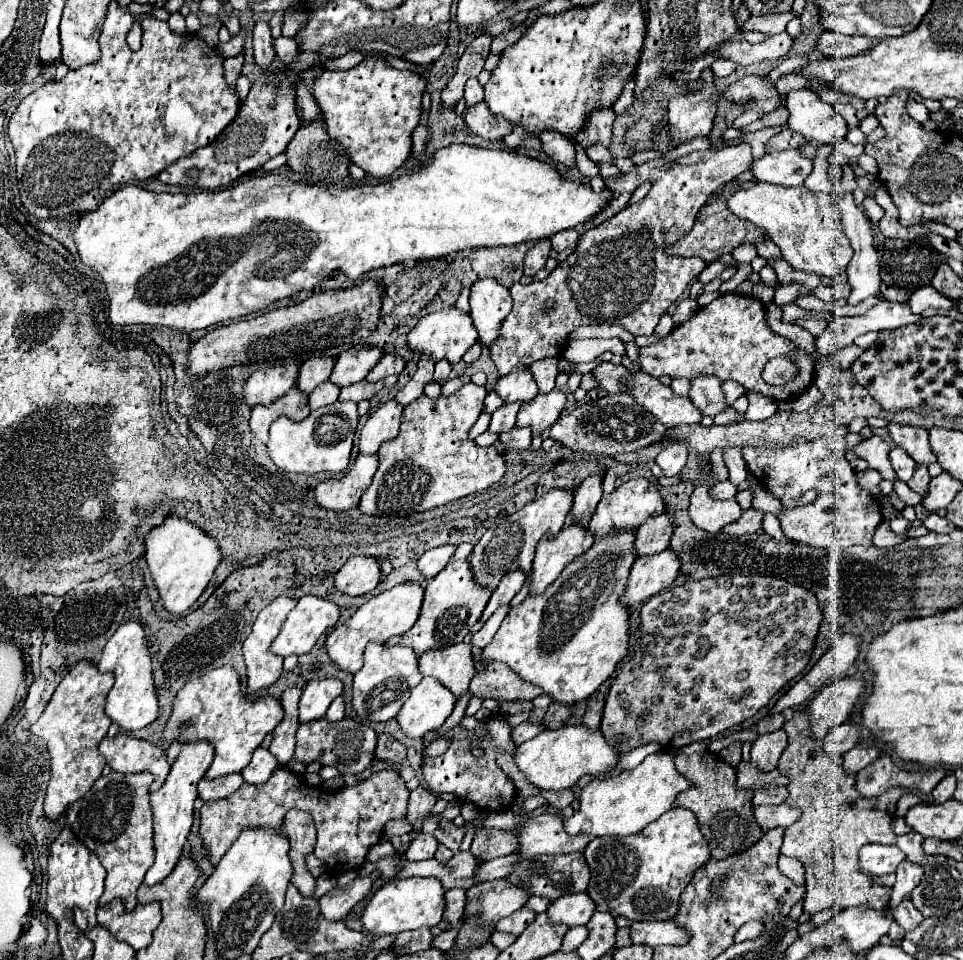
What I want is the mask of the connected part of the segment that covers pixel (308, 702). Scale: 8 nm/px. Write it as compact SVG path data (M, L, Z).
M335 678L311 680L299 700L299 722L307 724L325 716L331 702L341 694L343 684Z

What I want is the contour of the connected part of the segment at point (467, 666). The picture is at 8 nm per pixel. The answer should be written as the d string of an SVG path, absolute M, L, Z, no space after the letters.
M455 644L443 650L429 650L419 658L419 672L437 678L459 700L469 692L469 682L475 676L471 644Z

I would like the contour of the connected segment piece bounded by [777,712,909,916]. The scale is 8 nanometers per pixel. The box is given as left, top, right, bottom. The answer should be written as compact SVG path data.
M807 712L797 714L785 722L783 730L789 736L789 744L779 758L777 770L789 778L785 804L799 808L801 818L785 830L781 852L795 856L805 866L807 894L803 912L813 916L825 908L841 906L843 910L853 904L865 904L873 910L885 910L891 888L871 884L869 876L859 874L857 858L859 848L871 842L895 845L897 834L891 830L895 806L901 794L909 790L889 790L875 798L861 798L855 790L855 776L847 776L843 770L843 758L827 758L823 754L823 742L811 742L807 730Z

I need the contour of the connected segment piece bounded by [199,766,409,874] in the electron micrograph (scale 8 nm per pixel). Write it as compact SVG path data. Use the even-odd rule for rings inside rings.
M281 766L273 772L273 776L263 784L241 784L237 792L231 796L205 804L201 808L201 828L199 838L207 850L207 858L213 866L219 864L221 856L231 848L231 844L239 838L239 834L253 826L255 830L275 830L283 832L283 818L287 810L303 810L309 812L315 820L317 828L317 844L315 856L327 866L331 874L339 874L343 870L357 870L363 866L363 860L373 844L379 842L383 826L389 820L403 820L407 814L409 790L405 782L395 770L381 770L371 778L363 780L355 788L341 790L325 790L321 786L309 786L289 768ZM235 812L235 822L225 814Z

